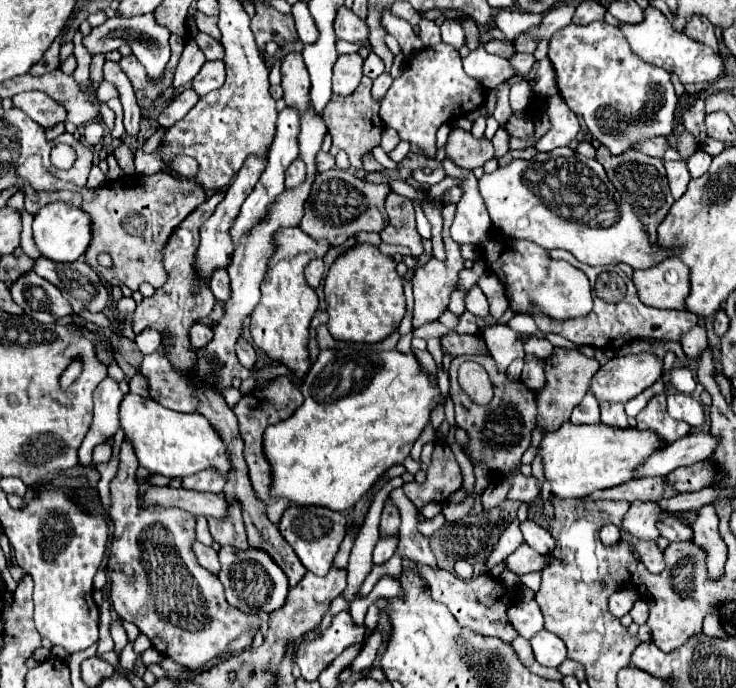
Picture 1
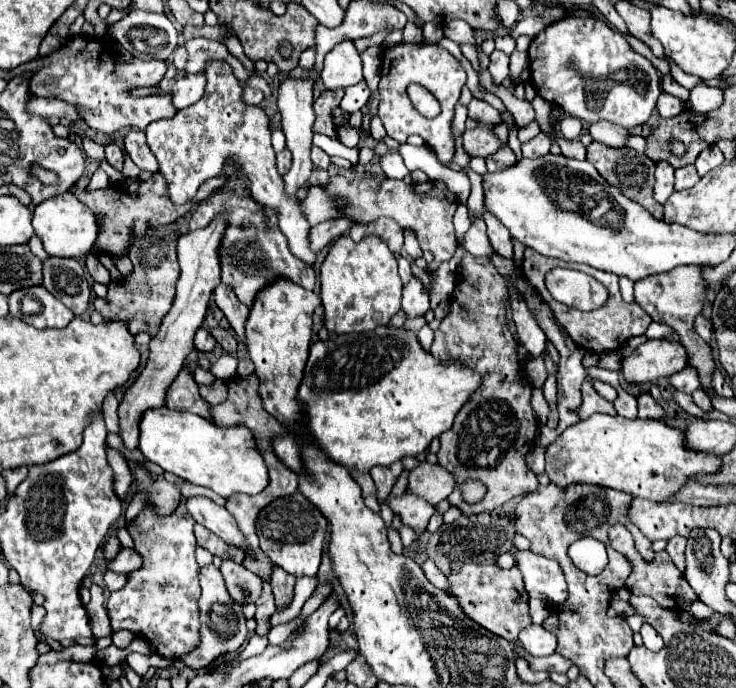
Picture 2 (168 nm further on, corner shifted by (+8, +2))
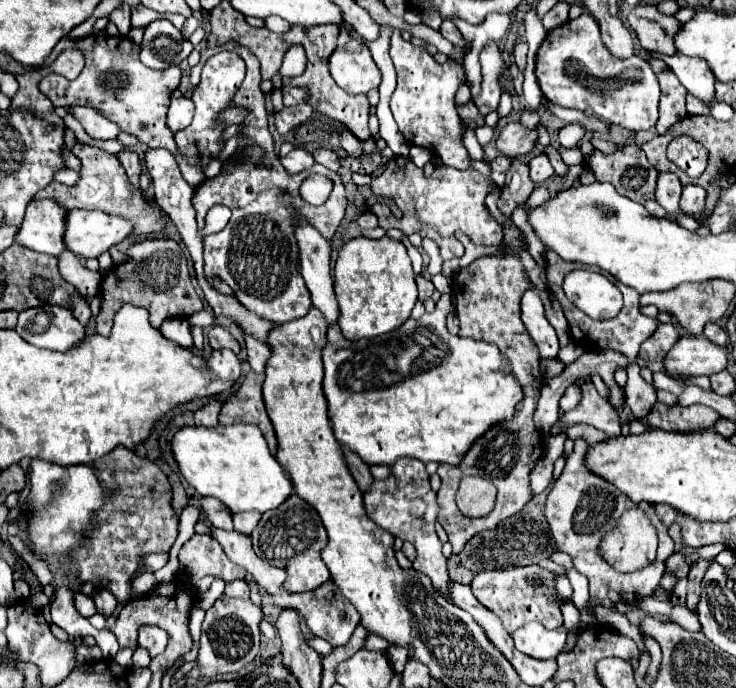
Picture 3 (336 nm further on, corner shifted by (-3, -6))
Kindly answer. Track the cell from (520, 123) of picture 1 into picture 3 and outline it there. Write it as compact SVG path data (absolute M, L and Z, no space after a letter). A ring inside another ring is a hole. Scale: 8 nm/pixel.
M469 101L465 107L461 107L459 109L459 115L461 115L461 119L465 121L465 125L467 127L481 127L481 125L485 125L485 117L483 115L479 115L479 109L475 107L475 103L473 101Z

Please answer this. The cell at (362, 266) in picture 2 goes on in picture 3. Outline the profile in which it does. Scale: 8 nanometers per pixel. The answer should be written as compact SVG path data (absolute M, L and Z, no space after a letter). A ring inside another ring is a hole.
M387 235L381 239L355 237L345 243L339 251L333 279L341 311L337 323L341 333L351 341L377 337L401 327L417 303L417 285L407 249L401 241Z

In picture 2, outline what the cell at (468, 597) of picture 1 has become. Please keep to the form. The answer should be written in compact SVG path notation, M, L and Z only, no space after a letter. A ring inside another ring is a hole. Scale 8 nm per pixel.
M466 563L462 565L462 571L450 575L448 581L450 581L450 593L460 601L464 613L484 629L492 631L494 635L504 637L506 641L512 643L516 641L516 635L532 623L528 613L528 593L524 589L522 573L518 567L500 569L498 565Z

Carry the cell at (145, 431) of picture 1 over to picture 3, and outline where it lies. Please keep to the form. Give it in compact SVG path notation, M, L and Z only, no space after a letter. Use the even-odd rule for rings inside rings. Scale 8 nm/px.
M255 425L229 427L181 427L171 439L173 459L185 481L199 493L221 499L231 513L259 511L279 507L291 493L293 483L281 465L271 457L263 433Z

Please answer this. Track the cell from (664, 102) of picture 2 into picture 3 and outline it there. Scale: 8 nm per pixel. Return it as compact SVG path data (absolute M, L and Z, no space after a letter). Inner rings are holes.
M661 73L659 75L661 85L661 103L659 103L659 121L657 121L657 133L663 135L673 123L681 121L685 111L685 97L687 89L679 83L679 79L673 73Z

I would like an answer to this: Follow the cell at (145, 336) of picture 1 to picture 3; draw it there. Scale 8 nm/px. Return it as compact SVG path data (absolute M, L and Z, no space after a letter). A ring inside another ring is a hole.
M187 317L167 319L167 321L163 321L159 331L163 333L165 339L169 339L169 341L173 341L173 343L177 343L177 345L181 345L185 349L194 348L191 325L189 325Z

